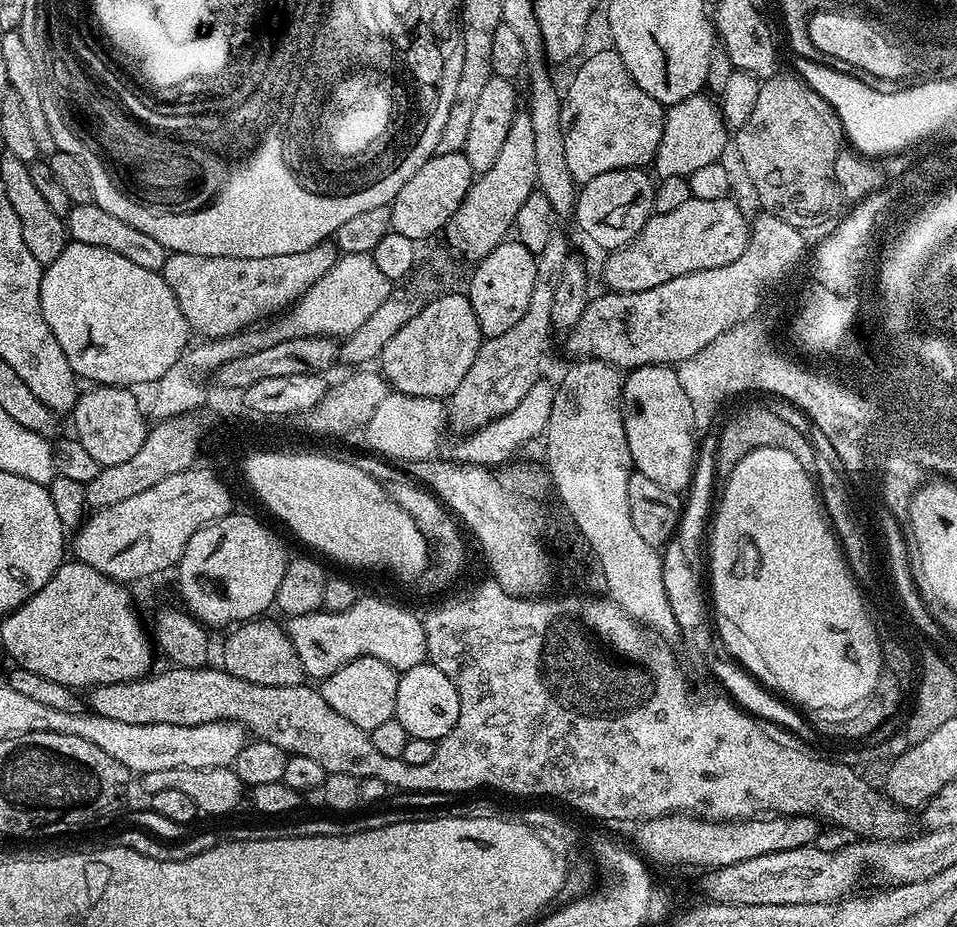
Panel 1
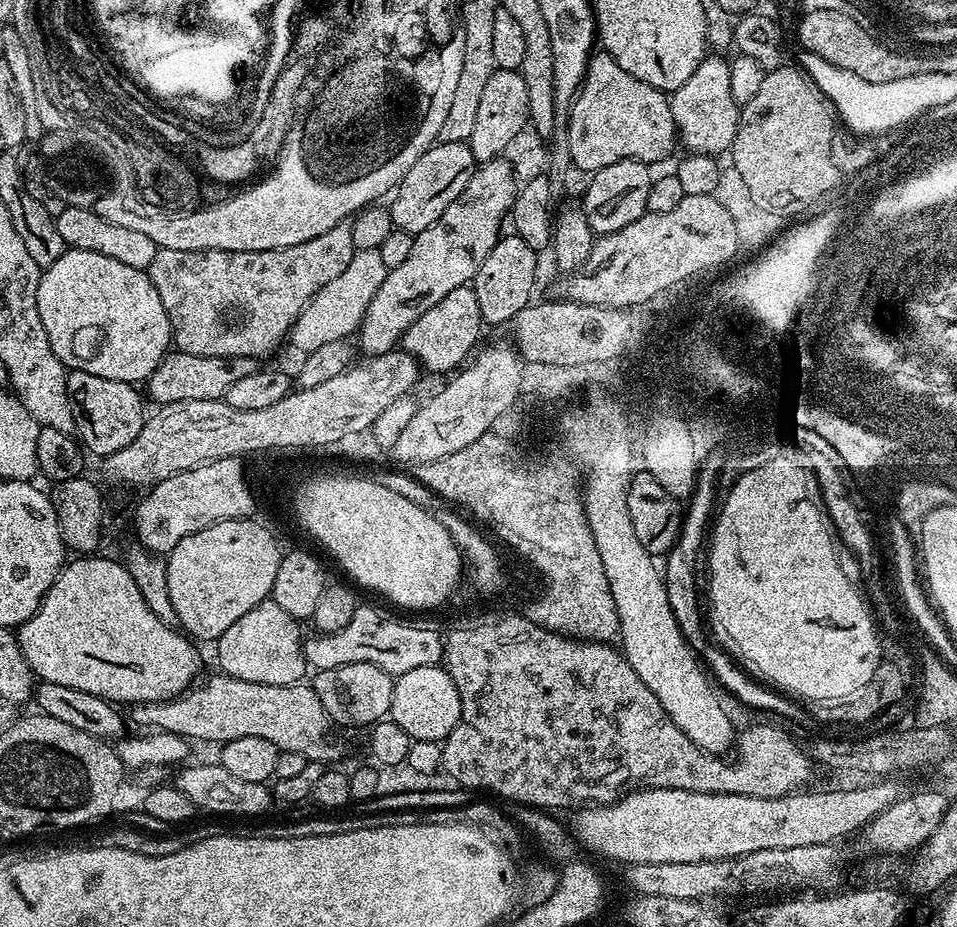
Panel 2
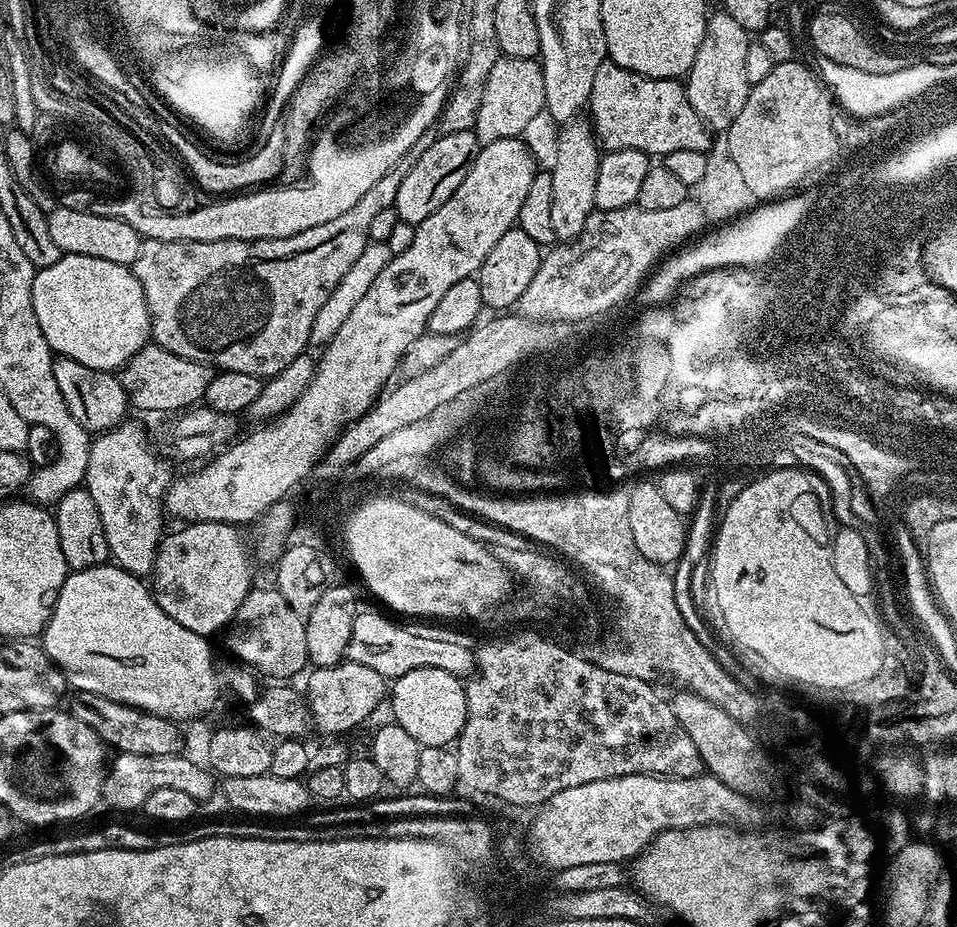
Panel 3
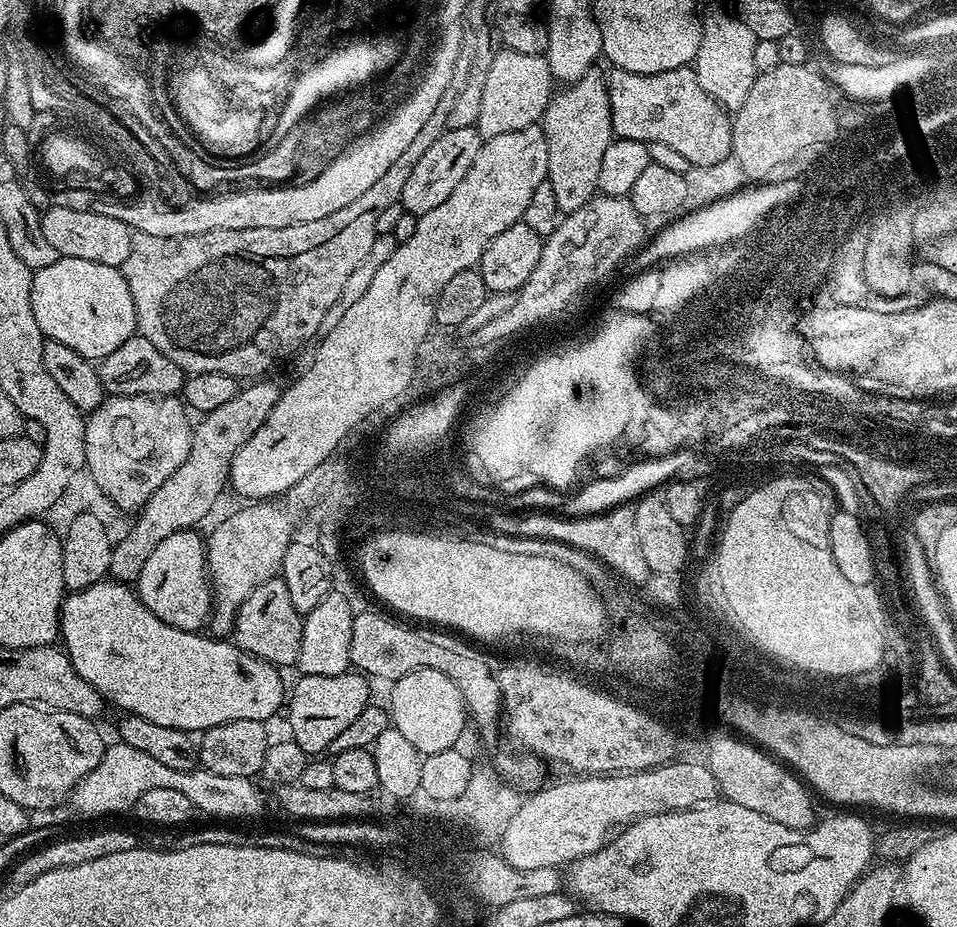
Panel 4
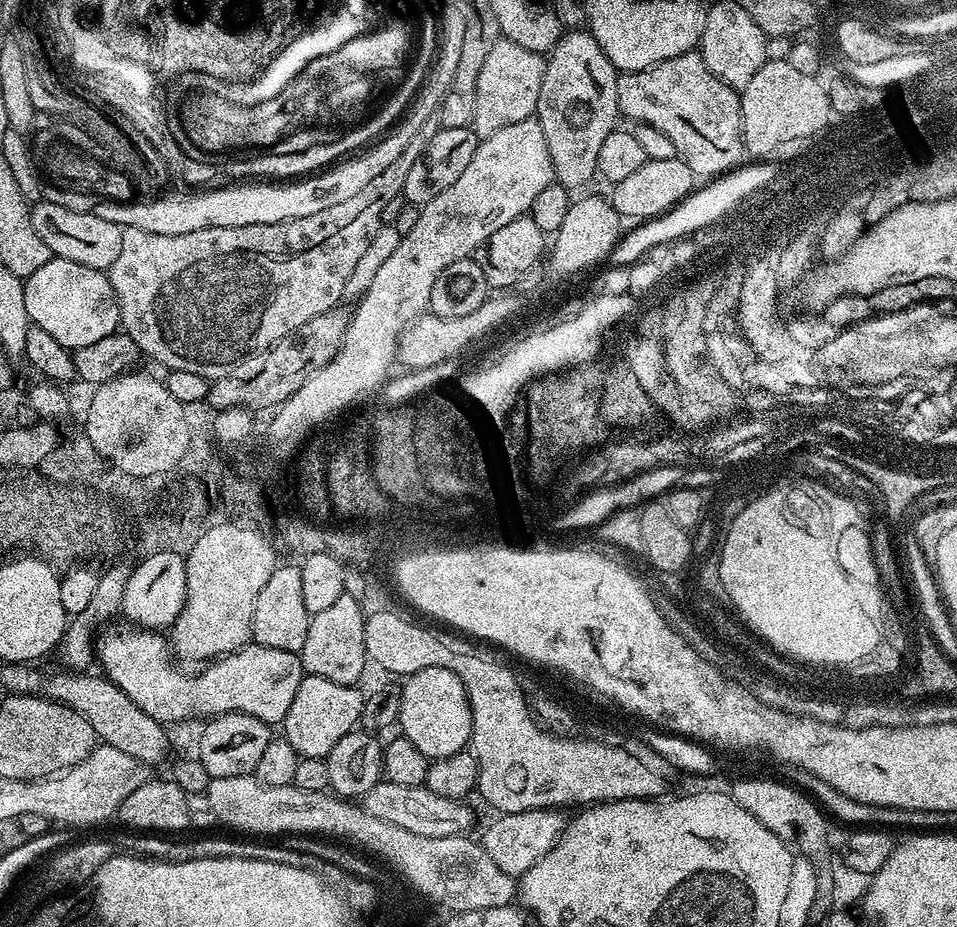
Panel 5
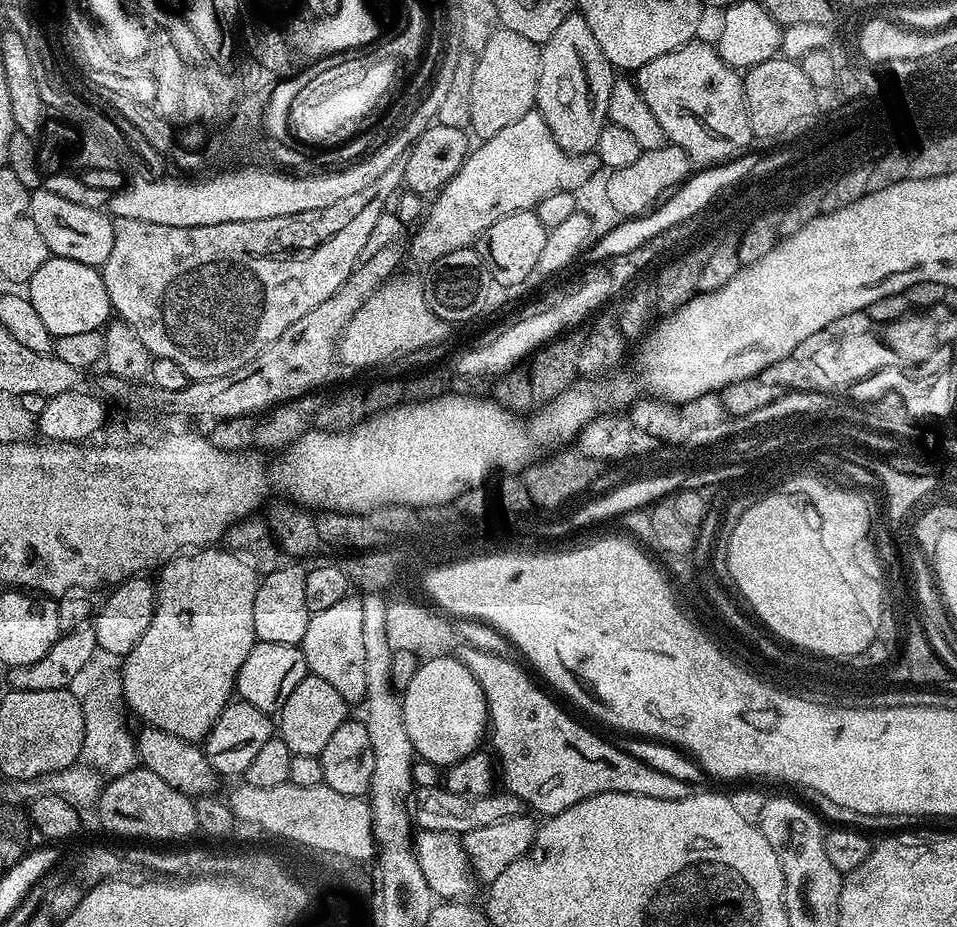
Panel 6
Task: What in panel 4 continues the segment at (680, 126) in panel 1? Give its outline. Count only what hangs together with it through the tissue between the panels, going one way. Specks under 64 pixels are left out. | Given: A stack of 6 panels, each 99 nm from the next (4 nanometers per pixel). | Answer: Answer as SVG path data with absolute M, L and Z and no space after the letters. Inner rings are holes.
M720 8L705 11L694 67L698 86L702 86L702 90L706 90L710 98L717 100L721 108L735 110L742 106L742 102L746 102L746 97L750 95L750 86L754 86L758 75L754 66L754 46L757 38L750 26L740 21L739 16L728 12Z

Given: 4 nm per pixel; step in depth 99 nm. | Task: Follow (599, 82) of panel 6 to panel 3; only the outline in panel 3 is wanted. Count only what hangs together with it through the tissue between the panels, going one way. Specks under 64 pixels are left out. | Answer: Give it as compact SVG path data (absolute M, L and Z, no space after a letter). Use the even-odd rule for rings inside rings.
M587 119L569 120L559 131L556 136L556 157L550 165L554 182L551 215L557 241L571 242L582 235L582 226L586 226L586 218L590 218L590 214L596 208L594 186L598 182L602 149Z

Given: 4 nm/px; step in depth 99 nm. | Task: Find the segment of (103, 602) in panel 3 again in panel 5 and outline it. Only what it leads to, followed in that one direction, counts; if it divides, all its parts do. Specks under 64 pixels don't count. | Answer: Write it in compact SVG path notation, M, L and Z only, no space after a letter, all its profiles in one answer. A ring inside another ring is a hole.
M124 626L128 628L112 628L109 627L107 630L109 632L101 631L99 633L98 639L94 644L94 652L98 657L98 664L100 660L100 664L102 667L103 675L107 676L109 680L114 681L120 687L120 689L126 693L130 697L132 701L134 701L142 710L146 712L146 714L150 715L150 717L157 720L158 723L165 726L172 726L172 724L180 724L183 720L192 720L195 716L204 716L203 718L211 718L213 716L220 716L223 712L241 712L242 714L250 714L254 718L258 718L262 722L266 722L269 726L279 725L286 718L286 710L290 710L290 702L294 702L294 693L298 691L298 686L304 681L305 671L304 671L304 663L300 661L299 655L297 653L291 652L290 650L274 650L270 646L262 646L261 644L252 642L247 646L240 649L238 652L232 652L229 656L219 657L211 663L207 665L208 668L205 672L183 672L182 669L179 668L181 665L177 663L174 659L174 653L170 647L169 641L167 639L164 640L159 631L149 630L146 628L137 628L135 626Z

